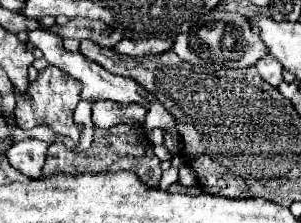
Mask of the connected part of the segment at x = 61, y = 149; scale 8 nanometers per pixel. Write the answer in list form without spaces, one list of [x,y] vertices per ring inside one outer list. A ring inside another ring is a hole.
[[[115,125],[109,129],[95,127],[93,133],[93,143],[89,149],[77,153],[63,143],[51,143],[47,149],[47,161],[43,167],[43,175],[57,175],[57,173],[67,173],[67,175],[81,175],[81,173],[115,173],[115,171],[131,171],[135,173],[145,185],[149,187],[159,187],[161,179],[161,167],[159,159],[153,153],[153,147],[147,143],[147,131],[145,129],[135,129],[127,125]]]

